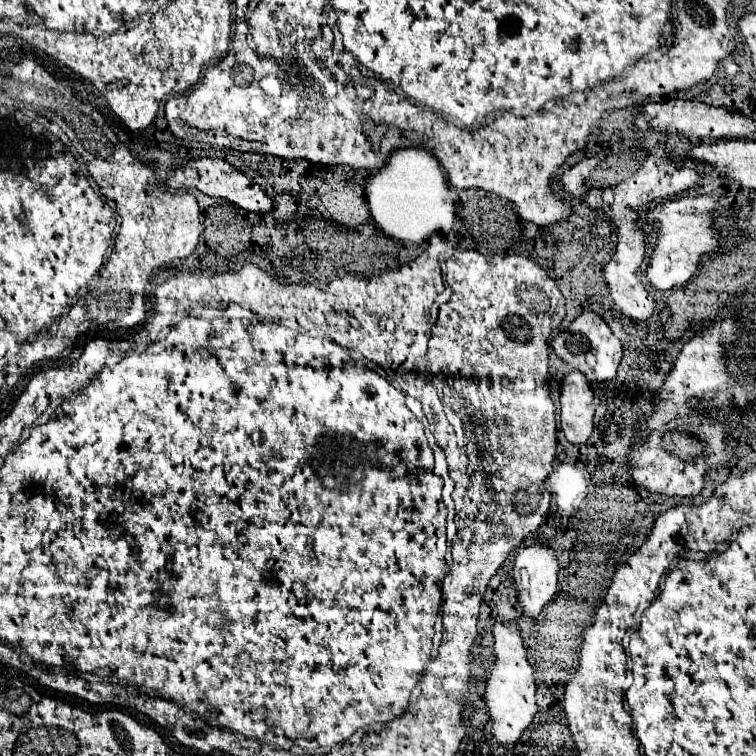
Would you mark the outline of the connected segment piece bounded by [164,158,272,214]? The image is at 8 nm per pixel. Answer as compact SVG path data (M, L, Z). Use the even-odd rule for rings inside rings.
M198 158L198 160L190 160L184 166L172 170L164 182L168 188L172 190L180 190L180 188L196 188L212 198L222 198L228 202L248 210L248 212L270 212L272 210L272 198L268 194L262 192L262 188L252 182L248 176L244 176L240 170L236 170L232 164L226 164L224 160L212 160L212 158Z

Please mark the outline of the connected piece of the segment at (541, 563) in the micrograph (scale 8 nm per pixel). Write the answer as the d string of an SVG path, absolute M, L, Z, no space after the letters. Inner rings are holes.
M540 544L520 548L512 576L518 590L518 606L526 618L536 620L558 590L558 562L554 550Z

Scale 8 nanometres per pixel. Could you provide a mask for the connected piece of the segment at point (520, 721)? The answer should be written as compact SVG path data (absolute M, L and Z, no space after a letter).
M498 622L492 628L494 636L494 668L486 674L486 692L484 702L488 708L488 716L492 722L492 740L510 752L516 744L520 734L532 722L534 714L538 712L536 706L536 684L534 684L534 668L528 664L526 650L522 646L522 638L516 630L516 622L502 624Z

